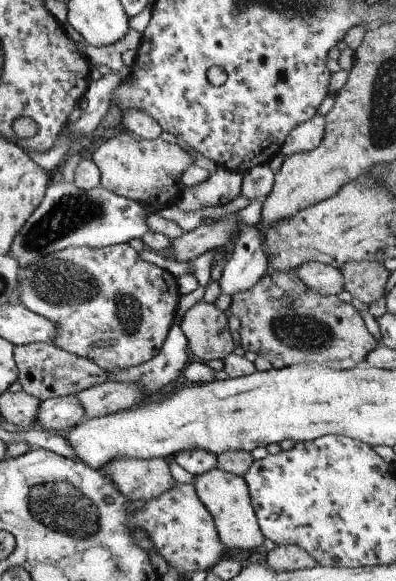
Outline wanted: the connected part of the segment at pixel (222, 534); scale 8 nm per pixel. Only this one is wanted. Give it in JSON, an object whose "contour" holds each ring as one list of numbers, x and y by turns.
{"contour":[[216,466,193,476,191,484,194,487,198,500,200,500,213,518,217,537,226,549,249,550,262,544,264,535,260,532,257,525,257,518,251,507,249,492,243,477,224,472]]}

